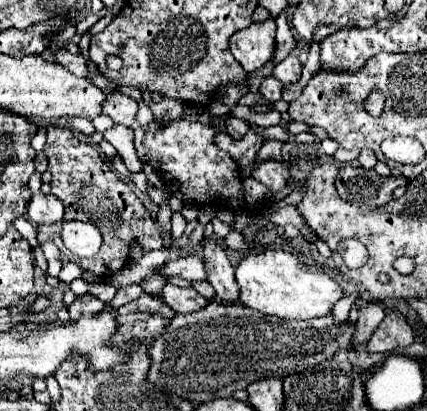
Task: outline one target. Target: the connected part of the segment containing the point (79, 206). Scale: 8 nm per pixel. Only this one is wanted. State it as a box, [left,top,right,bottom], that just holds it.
[37,125,163,277]

